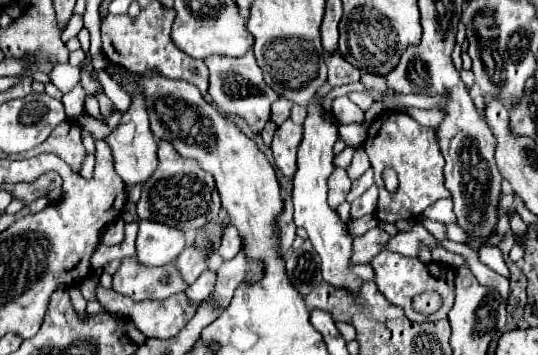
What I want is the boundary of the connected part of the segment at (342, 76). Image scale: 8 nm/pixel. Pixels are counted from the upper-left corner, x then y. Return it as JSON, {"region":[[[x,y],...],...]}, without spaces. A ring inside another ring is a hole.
{"region":[[[338,52],[328,54],[326,64],[328,64],[328,84],[330,86],[346,86],[346,84],[360,80],[360,72],[352,64],[342,60]]]}

